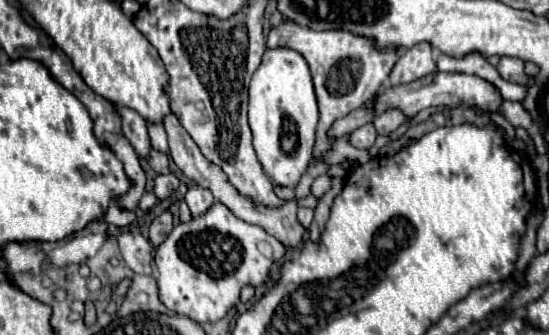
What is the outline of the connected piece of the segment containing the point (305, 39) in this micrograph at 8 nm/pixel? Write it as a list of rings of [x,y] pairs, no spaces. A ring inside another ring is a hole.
[[[288,20],[269,32],[267,48],[297,50],[311,68],[315,94],[319,102],[319,126],[317,126],[313,164],[321,162],[323,156],[333,146],[333,140],[327,134],[333,122],[361,108],[367,100],[371,100],[381,90],[383,82],[391,74],[393,64],[399,58],[397,52],[377,52],[369,44],[369,40],[361,40],[361,36],[353,36],[351,32],[313,32],[309,28],[301,28]]]

